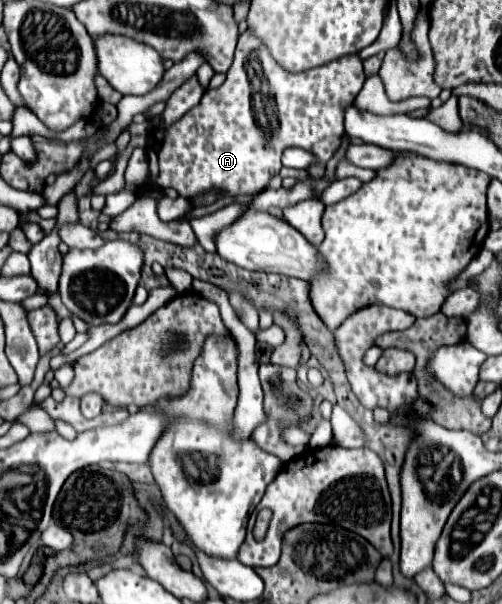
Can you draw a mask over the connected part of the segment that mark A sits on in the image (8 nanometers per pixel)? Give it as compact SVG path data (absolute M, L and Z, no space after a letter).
M248 31L240 35L234 63L226 73L226 81L218 89L208 89L202 101L192 107L180 121L166 129L150 129L148 133L148 179L144 187L176 189L180 197L192 199L202 193L222 191L224 197L256 195L268 187L270 179L280 171L280 157L286 147L302 147L316 157L316 163L306 171L310 175L324 175L326 163L334 157L344 135L344 105L352 103L364 85L362 59L358 55L340 57L322 67L308 69L304 73L284 71L268 53L268 49L252 37Z

